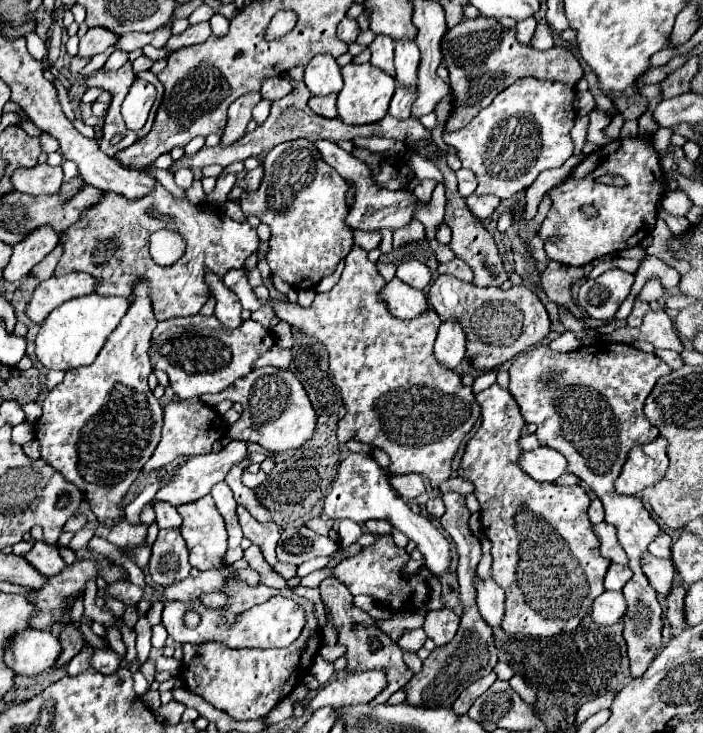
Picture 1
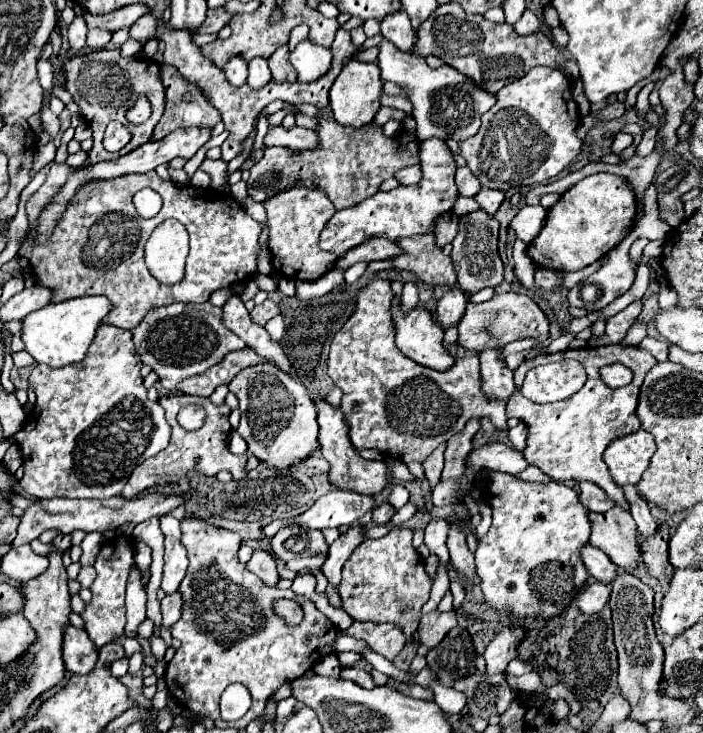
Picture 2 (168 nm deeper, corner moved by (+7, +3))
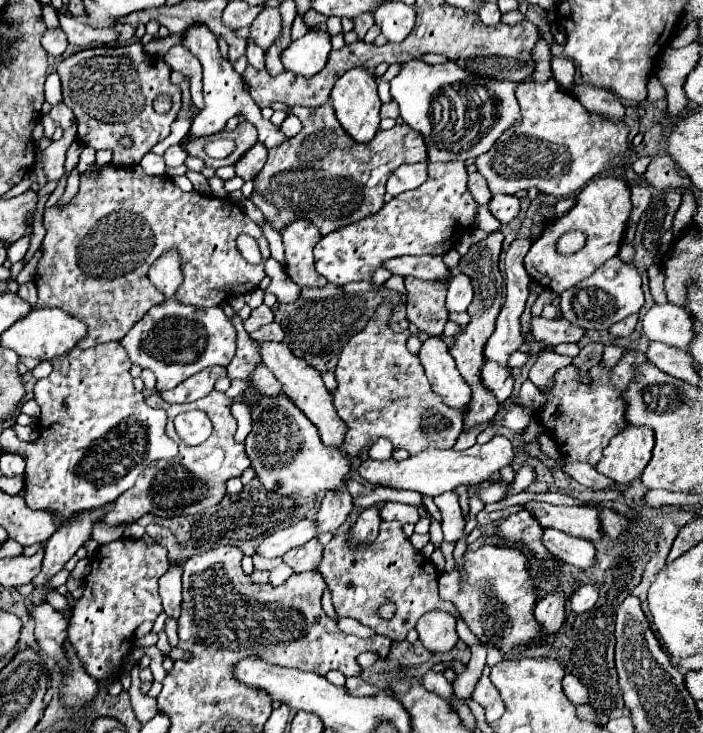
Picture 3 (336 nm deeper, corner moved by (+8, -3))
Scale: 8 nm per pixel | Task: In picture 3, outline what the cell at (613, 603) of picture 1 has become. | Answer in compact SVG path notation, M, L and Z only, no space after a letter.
M584 583L580 585L572 597L570 597L570 605L572 605L572 611L574 613L584 613L584 611L590 611L594 607L598 599L598 587L592 585L592 583Z

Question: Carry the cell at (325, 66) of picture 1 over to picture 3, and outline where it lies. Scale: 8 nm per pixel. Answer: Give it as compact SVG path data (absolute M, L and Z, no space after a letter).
M308 29L306 35L292 41L280 55L280 61L284 69L302 75L312 77L318 71L324 69L328 53L330 53L330 35L322 31Z

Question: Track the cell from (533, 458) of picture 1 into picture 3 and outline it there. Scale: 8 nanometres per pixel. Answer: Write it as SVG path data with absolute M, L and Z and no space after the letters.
M496 435L490 443L474 445L474 447L464 449L464 451L428 449L428 451L420 451L418 455L412 455L404 461L396 461L392 457L386 459L386 461L366 459L358 467L358 473L364 481L368 481L372 485L394 487L394 489L410 489L410 491L416 491L420 495L432 495L434 497L434 495L446 493L446 491L454 491L454 487L458 487L462 483L476 485L480 481L486 481L486 479L490 479L490 475L494 471L500 471L504 465L510 465L512 459L514 459L512 443L506 437Z

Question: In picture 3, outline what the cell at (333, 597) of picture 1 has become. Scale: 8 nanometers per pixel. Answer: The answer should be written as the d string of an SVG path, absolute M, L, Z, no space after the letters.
M372 505L368 509L362 511L362 515L358 517L356 525L352 527L352 539L356 539L356 543L372 543L372 539L376 539L378 535L378 527L380 527L380 505Z

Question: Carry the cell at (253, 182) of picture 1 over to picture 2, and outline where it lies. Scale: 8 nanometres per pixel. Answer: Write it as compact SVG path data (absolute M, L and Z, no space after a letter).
M323 109L323 119L319 119L319 147L311 151L291 151L285 147L265 147L263 157L251 167L247 179L247 193L255 201L265 201L269 195L289 189L299 179L307 187L323 189L335 209L345 209L361 203L363 199L375 195L385 179L395 177L403 167L417 165L417 137L401 133L397 139L387 139L381 127L343 127L335 123L331 109Z

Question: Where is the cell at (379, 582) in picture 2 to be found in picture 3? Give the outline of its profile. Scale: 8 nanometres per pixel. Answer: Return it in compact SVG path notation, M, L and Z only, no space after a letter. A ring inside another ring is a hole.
M382 521L378 537L370 545L350 547L344 533L336 533L324 546L323 558L317 569L332 595L332 603L340 617L352 617L362 625L372 627L376 633L390 637L392 641L404 641L406 633L414 629L416 621L434 609L446 611L452 617L460 617L458 609L438 597L438 569L434 563L412 547L404 535L402 525L396 521ZM386 601L396 603L394 619L386 621L378 617L378 607Z

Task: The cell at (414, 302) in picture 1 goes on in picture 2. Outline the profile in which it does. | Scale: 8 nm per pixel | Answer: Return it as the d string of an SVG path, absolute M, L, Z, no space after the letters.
M393 295L393 299L391 299L391 315L393 315L393 327L395 327L395 345L399 347L399 351L405 357L413 359L419 365L437 369L437 371L445 371L445 369L449 369L453 365L453 357L441 345L441 341L443 341L443 329L433 321L433 317L431 317L429 311L425 311L423 307L417 305L411 311L405 313L401 299L397 295Z

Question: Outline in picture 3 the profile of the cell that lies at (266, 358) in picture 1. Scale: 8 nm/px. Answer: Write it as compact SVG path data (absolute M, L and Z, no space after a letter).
M208 367L208 369L188 377L180 385L176 385L174 389L162 391L160 397L166 403L190 403L200 397L206 397L212 391L214 383L222 377L226 377L226 367Z

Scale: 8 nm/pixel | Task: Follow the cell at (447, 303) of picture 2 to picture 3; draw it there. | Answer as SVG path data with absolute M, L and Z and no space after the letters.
M456 271L450 285L448 285L448 297L446 297L446 309L448 311L466 311L466 307L472 303L472 297L474 297L474 287L472 287L472 281Z

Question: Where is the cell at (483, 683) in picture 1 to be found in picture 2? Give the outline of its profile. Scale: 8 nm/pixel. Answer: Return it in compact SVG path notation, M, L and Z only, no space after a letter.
M503 629L485 649L485 663L487 669L483 675L497 675L503 673L507 663L515 657L515 647L523 637L523 629Z

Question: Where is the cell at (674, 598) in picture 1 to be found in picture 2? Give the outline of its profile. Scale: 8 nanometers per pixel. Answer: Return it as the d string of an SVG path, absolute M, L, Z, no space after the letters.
M659 525L659 533L649 543L641 541L641 553L643 553L645 567L647 567L649 575L659 579L661 583L669 583L673 577L673 571L675 571L667 557L667 543L669 543L667 525Z

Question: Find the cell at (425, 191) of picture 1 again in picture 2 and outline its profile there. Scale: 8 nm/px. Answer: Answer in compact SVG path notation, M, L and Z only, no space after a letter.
M413 165L413 167L407 167L407 169L401 169L397 171L395 179L401 183L401 185L417 185L421 181L423 173L419 169L419 165Z

